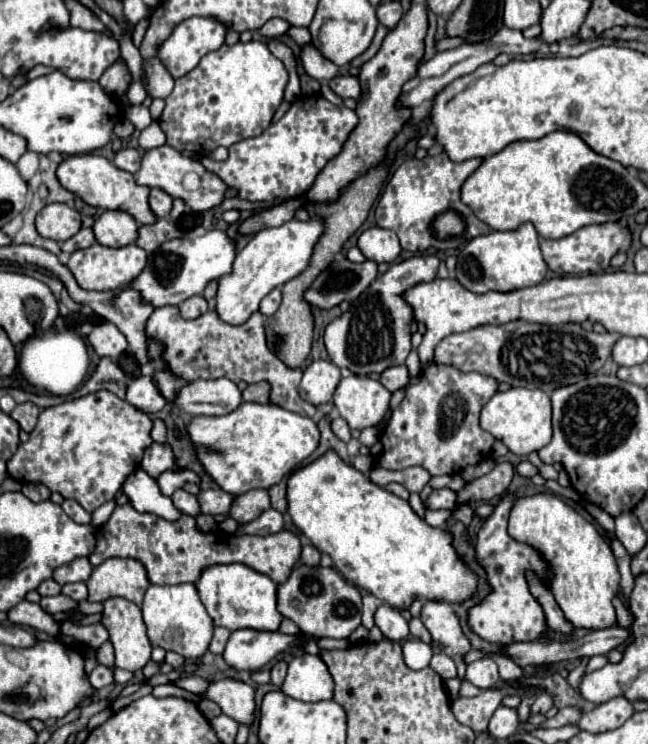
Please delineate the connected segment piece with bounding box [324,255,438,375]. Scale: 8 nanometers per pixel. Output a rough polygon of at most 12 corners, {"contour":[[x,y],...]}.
{"contour":[[438,257],[394,263],[324,333],[356,375],[404,365],[412,309]]}

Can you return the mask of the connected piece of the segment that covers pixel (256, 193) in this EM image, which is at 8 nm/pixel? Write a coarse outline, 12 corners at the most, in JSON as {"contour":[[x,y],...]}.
{"contour":[[322,95],[202,159],[240,199],[302,195],[358,117]]}

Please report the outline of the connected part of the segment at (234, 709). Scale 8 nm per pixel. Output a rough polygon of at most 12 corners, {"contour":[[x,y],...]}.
{"contour":[[238,679],[210,683],[202,699],[238,723],[252,723],[254,687]]}

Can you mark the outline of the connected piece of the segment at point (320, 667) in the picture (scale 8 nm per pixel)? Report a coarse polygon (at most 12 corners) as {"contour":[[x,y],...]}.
{"contour":[[318,655],[290,661],[280,689],[298,701],[332,699]]}

